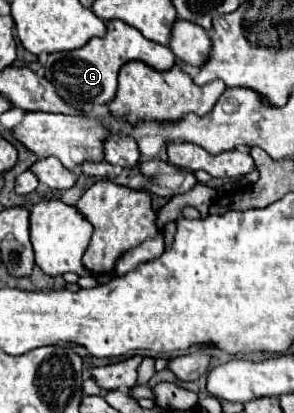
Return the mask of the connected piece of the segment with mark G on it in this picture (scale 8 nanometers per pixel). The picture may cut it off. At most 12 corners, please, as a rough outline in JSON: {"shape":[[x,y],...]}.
{"shape":[[124,21],[76,51],[50,53],[46,79],[82,113],[108,105],[124,63],[164,71],[170,47]]}

